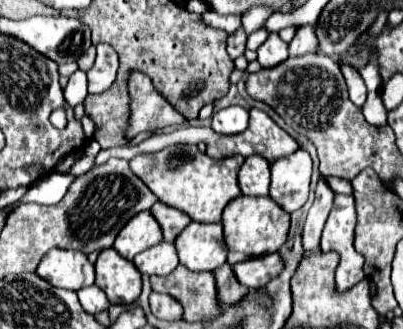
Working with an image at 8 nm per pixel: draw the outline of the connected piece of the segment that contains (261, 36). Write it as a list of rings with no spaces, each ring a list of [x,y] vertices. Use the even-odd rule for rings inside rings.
[[[259,29],[259,31],[251,33],[249,39],[247,39],[247,49],[253,49],[255,51],[259,45],[263,45],[267,41],[267,37],[269,37],[269,31],[267,29]]]

